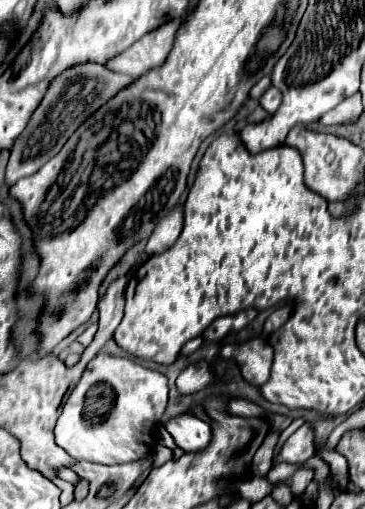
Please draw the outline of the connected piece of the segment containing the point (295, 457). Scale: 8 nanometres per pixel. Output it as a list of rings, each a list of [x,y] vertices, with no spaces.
[[[303,424],[295,434],[291,434],[285,440],[273,466],[281,464],[281,462],[287,462],[287,464],[303,464],[305,462],[305,432],[313,432],[309,424]]]

